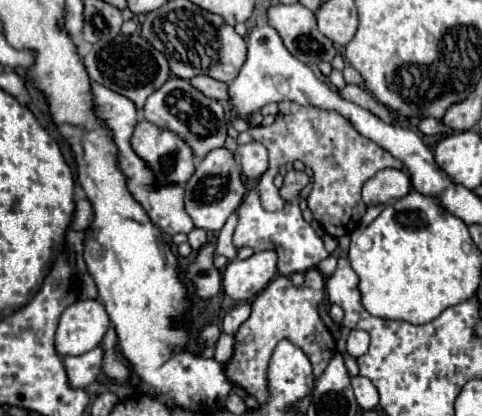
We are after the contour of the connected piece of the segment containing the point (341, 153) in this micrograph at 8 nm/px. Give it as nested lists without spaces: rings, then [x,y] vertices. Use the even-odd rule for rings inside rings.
[[[293,101],[279,103],[279,115],[271,127],[249,127],[237,137],[239,145],[251,141],[263,143],[269,151],[269,169],[259,179],[263,207],[267,211],[281,209],[281,197],[273,179],[279,173],[279,167],[299,159],[313,171],[313,191],[307,197],[307,205],[313,211],[313,217],[331,237],[349,235],[359,227],[367,209],[365,203],[361,203],[361,187],[367,179],[371,179],[381,169],[403,169],[399,159],[389,155],[389,151],[371,139],[365,139],[361,133],[357,133],[355,127],[347,119],[341,119],[341,115],[335,111],[301,107]]]

